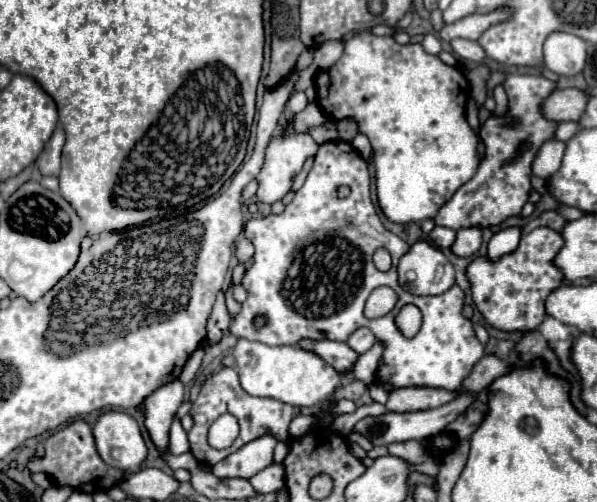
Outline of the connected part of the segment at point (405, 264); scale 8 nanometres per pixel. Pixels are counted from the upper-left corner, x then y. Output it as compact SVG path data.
M416 242L400 258L400 286L418 296L442 294L454 286L454 266L440 248L430 242Z

